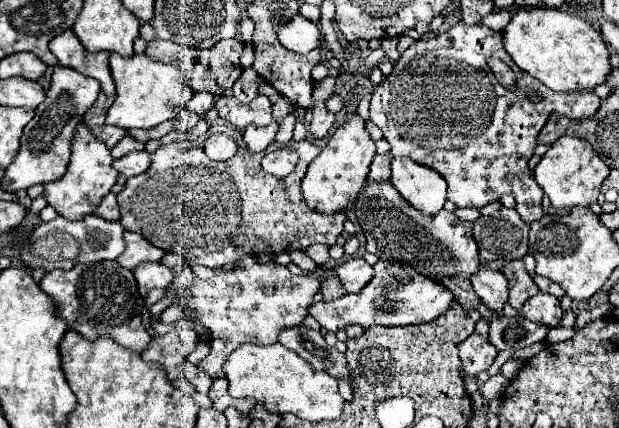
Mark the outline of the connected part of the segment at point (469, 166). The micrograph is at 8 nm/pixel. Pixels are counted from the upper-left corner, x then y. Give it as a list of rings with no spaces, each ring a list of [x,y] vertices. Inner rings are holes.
[[[457,22],[449,32],[441,34],[441,36],[437,36],[437,38],[433,38],[433,40],[417,40],[415,44],[411,44],[411,46],[401,54],[399,62],[395,62],[393,72],[377,86],[377,90],[375,90],[373,96],[371,96],[371,120],[383,130],[383,138],[391,144],[391,154],[393,154],[393,156],[409,156],[411,160],[415,160],[415,162],[419,162],[419,164],[431,166],[433,170],[437,170],[437,172],[447,180],[447,186],[449,186],[447,198],[449,198],[455,206],[459,206],[459,208],[483,208],[485,204],[499,200],[503,194],[511,194],[511,196],[515,198],[515,202],[517,202],[515,208],[517,208],[519,216],[523,218],[523,222],[531,224],[531,222],[543,218],[543,214],[545,214],[543,208],[541,208],[543,190],[539,190],[539,184],[535,182],[533,172],[527,168],[529,158],[535,154],[537,136],[539,136],[541,128],[545,126],[549,114],[553,114],[553,112],[557,112],[557,114],[561,114],[561,116],[567,116],[567,118],[581,120],[581,118],[591,118],[591,116],[595,116],[595,112],[599,110],[599,104],[601,104],[601,98],[599,98],[595,92],[583,92],[583,94],[555,94],[553,90],[547,90],[539,80],[531,78],[529,74],[523,74],[523,70],[519,70],[519,68],[511,62],[511,58],[507,58],[507,50],[503,48],[503,34],[501,34],[501,32],[495,32],[495,30],[491,30],[491,28],[483,26],[483,24],[461,24],[461,22]],[[491,56],[499,58],[499,60],[505,60],[505,62],[513,68],[513,72],[517,72],[517,92],[511,92],[511,90],[503,88],[503,86],[497,82],[497,78],[493,76],[493,72],[491,72],[491,68],[489,68],[489,64],[487,64],[487,58],[491,58]],[[529,90],[541,90],[543,100],[541,100],[541,102],[531,102],[531,100],[527,98],[527,92],[529,92]]]

